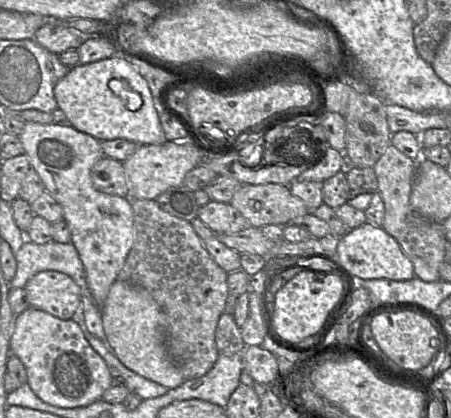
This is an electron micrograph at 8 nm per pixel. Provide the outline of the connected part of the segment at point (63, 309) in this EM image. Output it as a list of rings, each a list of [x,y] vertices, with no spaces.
[[[39,272],[26,283],[24,290],[30,307],[62,320],[70,320],[81,309],[81,290],[65,273]]]

